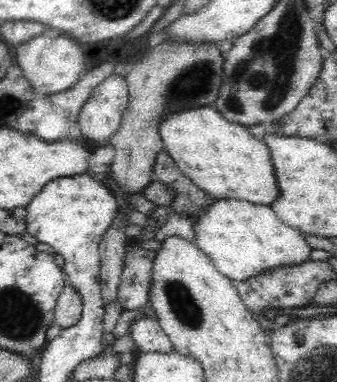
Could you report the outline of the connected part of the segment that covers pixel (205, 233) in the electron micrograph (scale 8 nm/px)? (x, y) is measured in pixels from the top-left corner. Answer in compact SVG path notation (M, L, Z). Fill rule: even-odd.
M213 198L193 220L192 228L195 245L233 281L246 280L265 268L308 260L312 250L301 232L283 223L270 206L248 200Z

